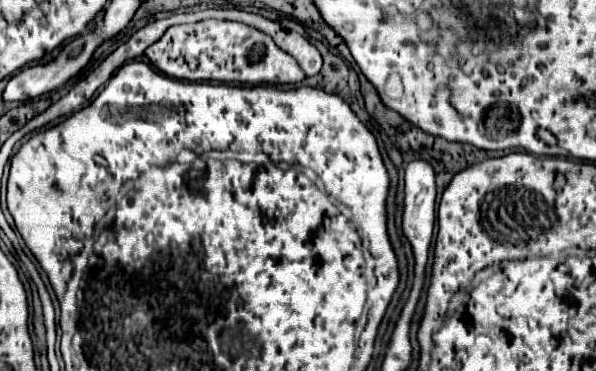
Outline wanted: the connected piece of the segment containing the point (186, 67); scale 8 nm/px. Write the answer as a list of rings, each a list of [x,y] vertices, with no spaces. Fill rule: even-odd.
[[[206,19],[188,25],[172,25],[158,43],[146,49],[148,59],[168,77],[186,81],[222,81],[240,85],[300,83],[306,75],[294,57],[286,55],[274,39],[260,29],[238,21]]]

